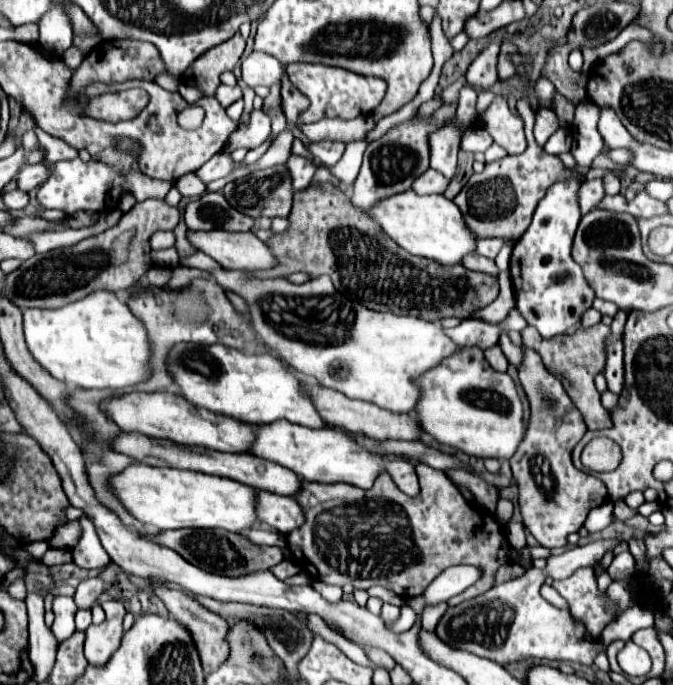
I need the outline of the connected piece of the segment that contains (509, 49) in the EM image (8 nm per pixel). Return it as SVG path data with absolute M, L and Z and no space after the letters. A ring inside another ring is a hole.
M502 44L500 62L498 62L498 76L500 76L500 80L510 80L516 74L516 66L508 58L508 54L512 54L512 52L516 52L516 48L512 44Z

